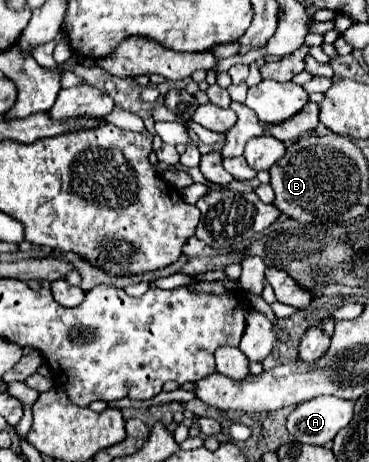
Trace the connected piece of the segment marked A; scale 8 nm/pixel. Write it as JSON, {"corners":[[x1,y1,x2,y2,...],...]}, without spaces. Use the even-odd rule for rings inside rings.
{"corners":[[317,396,299,404,287,418,287,430,301,444,323,446,353,418,353,402,335,396]]}

